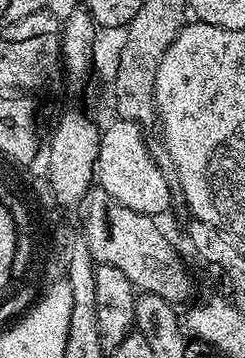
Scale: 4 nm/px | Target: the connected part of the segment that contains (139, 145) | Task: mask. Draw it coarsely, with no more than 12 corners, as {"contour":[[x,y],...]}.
{"contour":[[143,126],[101,130],[97,184],[116,203],[157,218],[171,178]]}

